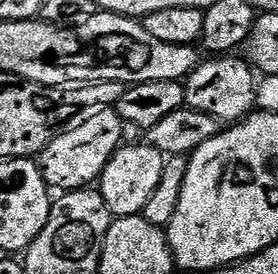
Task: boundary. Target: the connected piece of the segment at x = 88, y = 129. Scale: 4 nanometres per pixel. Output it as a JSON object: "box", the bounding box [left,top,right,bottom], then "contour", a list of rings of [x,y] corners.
{"box":[38,107,125,191],"contour":[[[114,107],[97,109],[75,127],[65,129],[62,135],[50,141],[38,155],[38,164],[45,183],[56,191],[71,191],[91,186],[99,178],[106,163],[110,163],[116,150],[125,144],[124,132],[124,120]]]}

